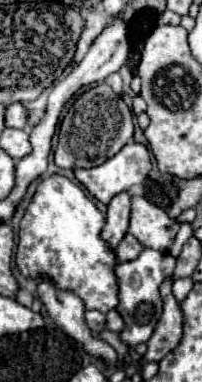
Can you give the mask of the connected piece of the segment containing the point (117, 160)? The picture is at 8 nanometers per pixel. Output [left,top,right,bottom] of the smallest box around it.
[76,143,152,205]

